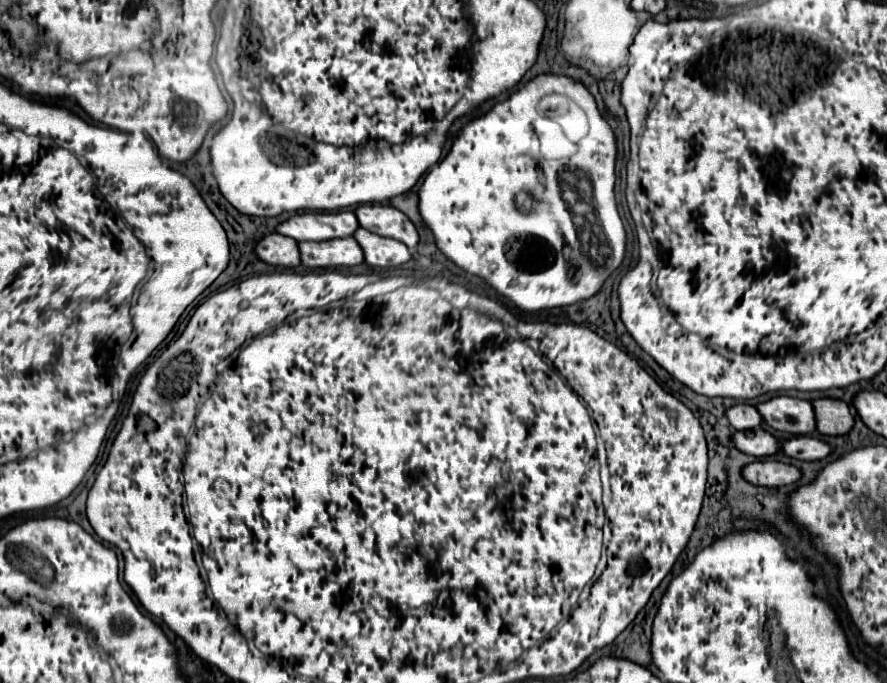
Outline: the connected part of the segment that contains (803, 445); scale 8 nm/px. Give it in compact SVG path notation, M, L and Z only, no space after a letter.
M792 436L780 440L780 450L796 460L822 460L830 454L830 446L812 436Z

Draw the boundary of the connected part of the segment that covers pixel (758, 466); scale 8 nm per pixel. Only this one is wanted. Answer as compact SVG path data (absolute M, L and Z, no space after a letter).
M756 460L744 466L742 474L744 480L752 482L754 486L786 486L800 478L798 468L774 460Z

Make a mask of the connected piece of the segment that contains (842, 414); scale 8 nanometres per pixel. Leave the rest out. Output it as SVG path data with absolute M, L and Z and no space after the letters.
M820 398L812 402L816 414L816 430L828 436L848 434L854 426L852 412L846 402L834 398Z

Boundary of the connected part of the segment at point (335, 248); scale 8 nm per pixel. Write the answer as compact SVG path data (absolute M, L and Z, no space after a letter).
M336 238L326 242L300 242L300 260L306 268L338 268L362 264L362 248L358 242L348 238Z

